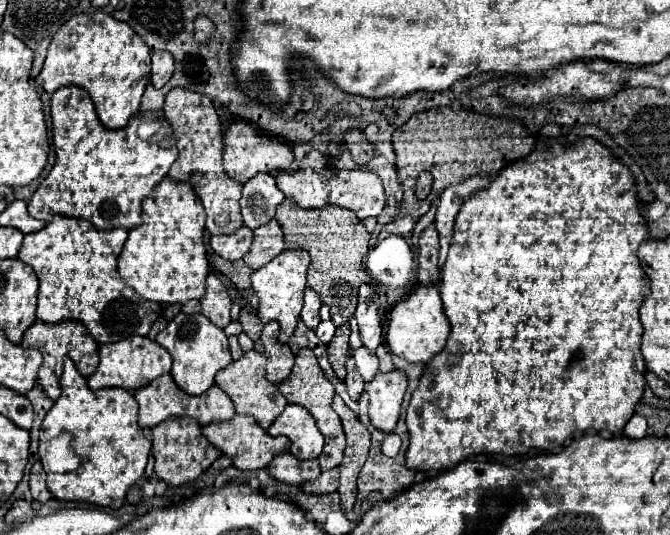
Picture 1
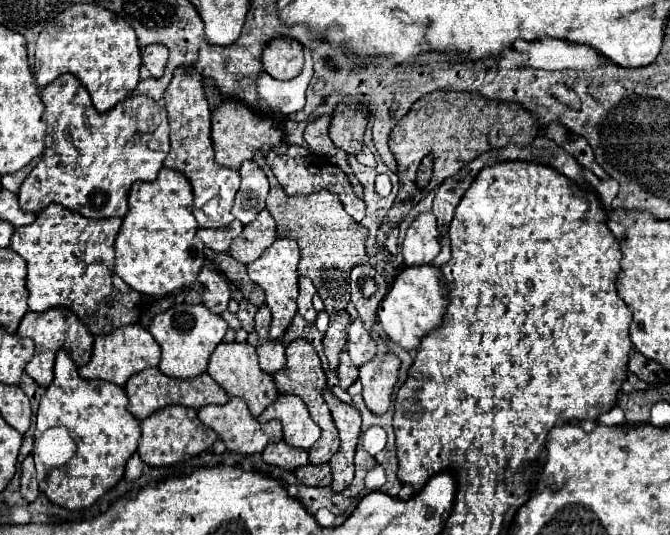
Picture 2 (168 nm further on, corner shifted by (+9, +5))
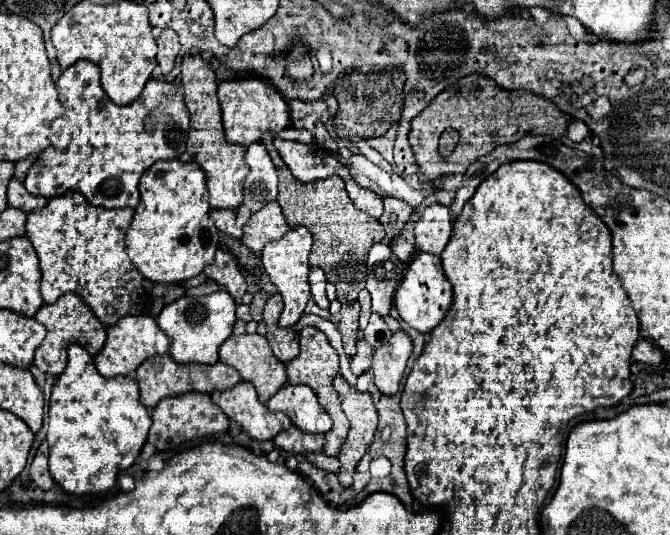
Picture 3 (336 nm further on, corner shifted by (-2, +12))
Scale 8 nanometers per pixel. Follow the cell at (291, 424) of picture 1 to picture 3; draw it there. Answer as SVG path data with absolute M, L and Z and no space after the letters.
M285 384L269 402L267 408L273 412L283 412L291 418L291 422L311 434L325 434L331 430L333 420L317 402L315 392L309 386Z

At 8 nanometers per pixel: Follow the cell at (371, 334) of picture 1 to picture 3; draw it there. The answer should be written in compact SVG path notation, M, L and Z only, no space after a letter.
M375 244L367 256L365 288L373 300L373 312L387 316L393 304L393 294L403 280L403 262L391 252L389 244Z

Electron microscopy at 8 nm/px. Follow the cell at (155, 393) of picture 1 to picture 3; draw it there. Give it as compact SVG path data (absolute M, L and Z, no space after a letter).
M169 354L153 356L153 358L145 360L137 368L135 378L139 382L141 402L147 408L155 408L167 396L179 396L179 394L185 394L185 392L211 394L215 390L229 390L237 382L241 382L239 372L235 372L235 368L231 368L231 366L227 366L223 362L217 362L217 364L211 364L211 366L205 366L205 364L177 364Z

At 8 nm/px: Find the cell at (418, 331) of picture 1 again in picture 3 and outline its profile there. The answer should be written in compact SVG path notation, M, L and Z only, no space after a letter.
M423 252L415 254L401 286L395 292L395 306L399 310L401 320L405 320L417 332L423 332L423 334L431 332L443 320L447 308L451 306L451 300L453 300L453 288L443 272L441 258L433 254L423 254Z

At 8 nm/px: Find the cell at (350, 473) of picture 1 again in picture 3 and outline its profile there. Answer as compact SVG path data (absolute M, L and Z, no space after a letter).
M341 374L335 376L333 386L341 398L343 412L351 422L349 436L343 442L339 456L337 456L341 462L339 482L341 482L341 486L347 488L353 482L353 472L355 472L359 460L367 454L367 448L373 442L373 434L377 430L377 410L371 400L371 394L369 392L363 394L357 388L349 386Z

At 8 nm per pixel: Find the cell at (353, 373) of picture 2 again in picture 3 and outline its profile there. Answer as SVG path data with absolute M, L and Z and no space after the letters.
M359 340L357 354L351 358L351 372L355 376L361 376L363 372L367 372L371 368L371 356L373 356L373 348L367 346L365 340Z

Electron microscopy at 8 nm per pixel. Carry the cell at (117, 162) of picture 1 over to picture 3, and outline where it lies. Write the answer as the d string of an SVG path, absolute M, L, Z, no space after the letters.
M77 60L73 66L61 72L57 84L57 92L63 102L63 116L53 120L51 144L41 152L37 162L31 166L25 178L25 188L33 196L53 198L63 194L65 190L75 190L85 196L89 204L103 208L135 208L139 204L139 178L141 174L155 164L157 160L179 158L185 150L187 132L189 132L189 112L183 102L183 94L179 86L161 80L149 80L137 100L127 106L115 106L105 100L106 95L99 82L99 68L89 60Z

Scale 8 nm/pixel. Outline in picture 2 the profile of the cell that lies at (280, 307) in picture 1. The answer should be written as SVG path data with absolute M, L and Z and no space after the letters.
M276 239L256 261L248 265L248 277L258 283L266 293L266 305L272 311L270 323L270 337L280 339L288 325L296 315L296 297L298 297L298 261L300 251L294 239Z

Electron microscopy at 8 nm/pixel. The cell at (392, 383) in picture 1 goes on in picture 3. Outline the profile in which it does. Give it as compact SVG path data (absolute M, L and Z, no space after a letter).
M397 330L387 346L375 350L373 354L373 374L375 374L375 386L381 394L393 396L399 390L399 382L403 378L407 360L411 356L413 342L409 334L403 330Z

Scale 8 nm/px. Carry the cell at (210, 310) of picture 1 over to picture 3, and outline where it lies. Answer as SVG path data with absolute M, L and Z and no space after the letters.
M217 250L215 262L209 264L203 272L209 280L223 286L233 296L235 302L239 302L241 296L247 292L247 284L245 284L245 278L237 266L235 256L231 256L225 250Z

